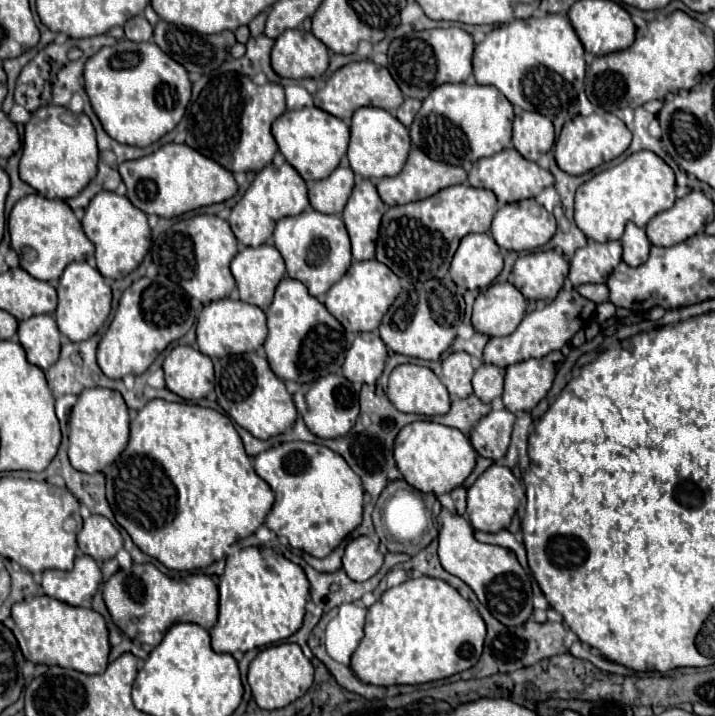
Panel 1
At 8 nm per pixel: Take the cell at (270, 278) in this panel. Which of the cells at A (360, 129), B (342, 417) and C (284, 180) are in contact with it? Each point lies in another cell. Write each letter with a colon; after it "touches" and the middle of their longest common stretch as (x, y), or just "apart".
A: apart
B: apart
C: touches (254, 246)

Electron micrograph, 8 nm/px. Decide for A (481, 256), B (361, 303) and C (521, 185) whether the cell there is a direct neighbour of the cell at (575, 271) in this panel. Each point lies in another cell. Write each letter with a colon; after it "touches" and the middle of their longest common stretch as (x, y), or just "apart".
A: apart
B: apart
C: apart

